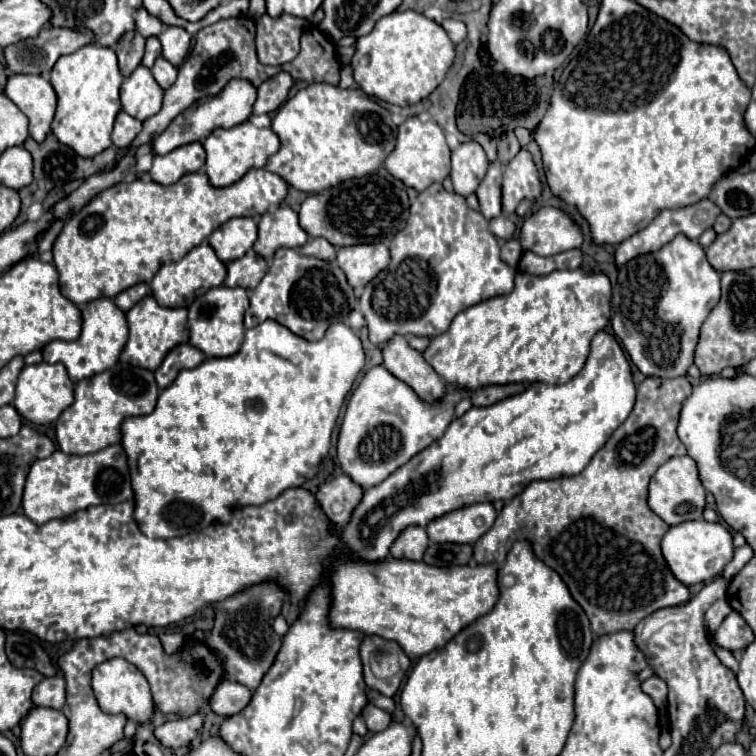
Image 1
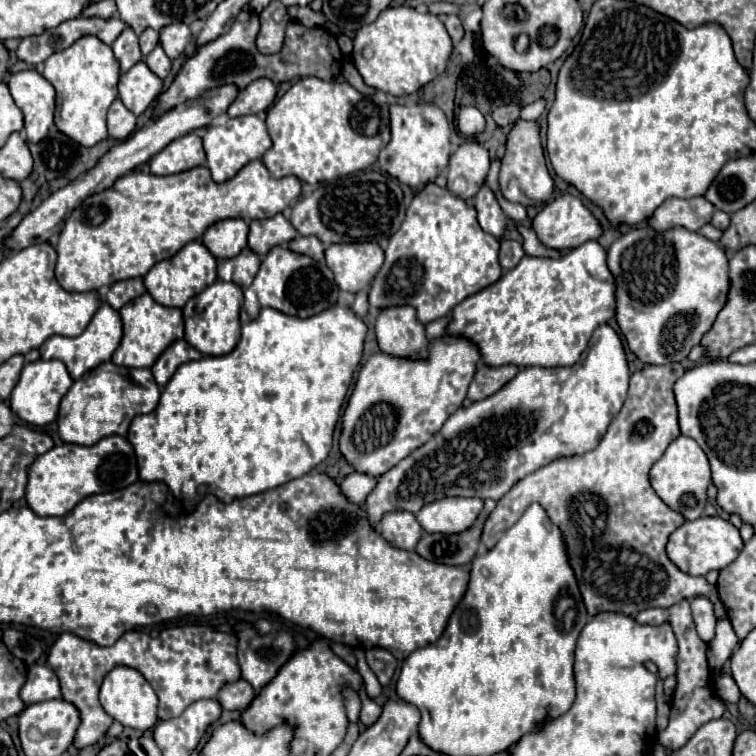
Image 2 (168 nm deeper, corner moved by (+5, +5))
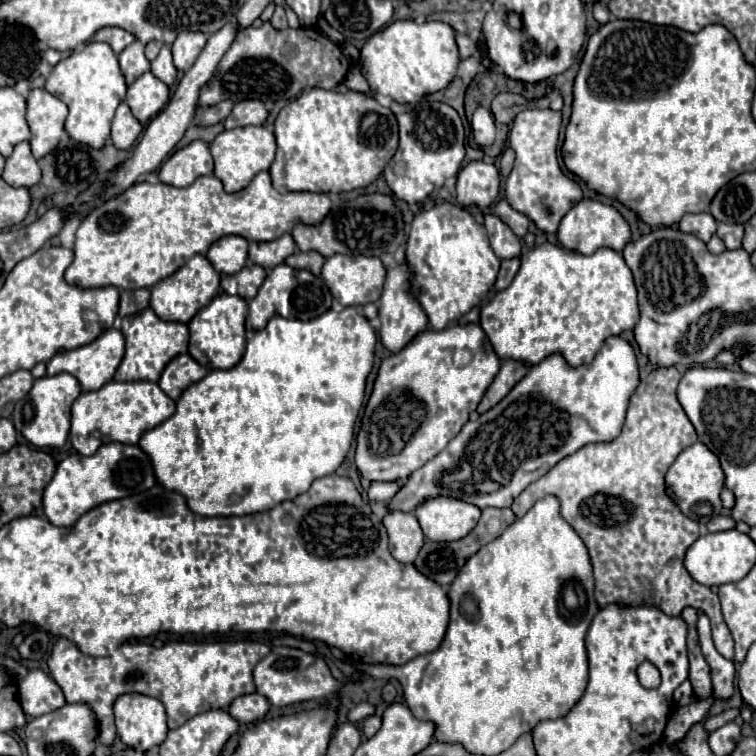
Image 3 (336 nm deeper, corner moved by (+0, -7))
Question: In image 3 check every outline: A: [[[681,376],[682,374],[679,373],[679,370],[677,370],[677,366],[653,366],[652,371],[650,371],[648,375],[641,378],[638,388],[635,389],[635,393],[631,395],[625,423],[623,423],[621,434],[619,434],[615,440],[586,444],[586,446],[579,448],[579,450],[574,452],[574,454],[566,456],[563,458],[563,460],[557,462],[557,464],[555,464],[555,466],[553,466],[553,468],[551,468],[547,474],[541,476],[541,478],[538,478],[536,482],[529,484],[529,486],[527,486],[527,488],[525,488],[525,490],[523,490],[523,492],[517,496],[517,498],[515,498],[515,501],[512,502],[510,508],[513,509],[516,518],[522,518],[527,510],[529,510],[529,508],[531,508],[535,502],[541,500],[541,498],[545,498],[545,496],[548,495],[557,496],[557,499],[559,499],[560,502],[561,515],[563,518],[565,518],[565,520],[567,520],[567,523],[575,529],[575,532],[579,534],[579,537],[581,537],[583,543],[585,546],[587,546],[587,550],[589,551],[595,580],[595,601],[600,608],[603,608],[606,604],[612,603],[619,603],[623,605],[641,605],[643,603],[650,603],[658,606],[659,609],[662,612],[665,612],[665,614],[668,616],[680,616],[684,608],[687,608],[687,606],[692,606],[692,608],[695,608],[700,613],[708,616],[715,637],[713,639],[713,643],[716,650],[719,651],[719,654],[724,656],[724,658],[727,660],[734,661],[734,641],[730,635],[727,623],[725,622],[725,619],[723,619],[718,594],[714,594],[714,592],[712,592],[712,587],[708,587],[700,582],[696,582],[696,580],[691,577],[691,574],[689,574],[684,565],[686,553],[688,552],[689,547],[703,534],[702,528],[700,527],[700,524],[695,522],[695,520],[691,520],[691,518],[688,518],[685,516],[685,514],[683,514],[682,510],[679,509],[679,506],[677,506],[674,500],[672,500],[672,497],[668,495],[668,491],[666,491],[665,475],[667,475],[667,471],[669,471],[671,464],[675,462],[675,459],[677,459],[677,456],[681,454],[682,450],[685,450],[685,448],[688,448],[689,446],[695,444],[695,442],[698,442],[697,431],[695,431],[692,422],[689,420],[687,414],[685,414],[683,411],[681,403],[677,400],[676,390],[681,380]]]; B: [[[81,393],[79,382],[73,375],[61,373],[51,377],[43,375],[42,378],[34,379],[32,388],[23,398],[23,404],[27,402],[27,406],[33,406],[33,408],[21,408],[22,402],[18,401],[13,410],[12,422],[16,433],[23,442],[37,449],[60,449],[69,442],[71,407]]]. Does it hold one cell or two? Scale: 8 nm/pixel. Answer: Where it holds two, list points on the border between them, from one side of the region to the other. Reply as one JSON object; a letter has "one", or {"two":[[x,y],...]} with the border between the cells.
{"A":"one","B":"one"}

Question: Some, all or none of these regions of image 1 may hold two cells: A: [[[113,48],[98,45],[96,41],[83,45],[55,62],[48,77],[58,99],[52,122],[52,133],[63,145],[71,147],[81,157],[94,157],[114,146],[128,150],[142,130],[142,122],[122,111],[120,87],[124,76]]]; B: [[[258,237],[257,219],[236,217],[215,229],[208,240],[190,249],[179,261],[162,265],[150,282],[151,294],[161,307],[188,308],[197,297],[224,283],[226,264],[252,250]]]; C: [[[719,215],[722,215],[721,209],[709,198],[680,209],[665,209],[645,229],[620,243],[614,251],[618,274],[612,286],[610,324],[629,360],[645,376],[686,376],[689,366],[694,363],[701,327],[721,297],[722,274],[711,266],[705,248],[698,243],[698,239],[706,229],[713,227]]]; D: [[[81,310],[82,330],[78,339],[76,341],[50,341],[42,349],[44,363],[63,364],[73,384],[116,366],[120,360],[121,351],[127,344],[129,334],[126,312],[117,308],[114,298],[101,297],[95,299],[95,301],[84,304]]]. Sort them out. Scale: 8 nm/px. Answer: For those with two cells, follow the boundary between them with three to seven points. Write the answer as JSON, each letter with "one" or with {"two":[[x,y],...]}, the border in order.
{"A":{"two":[[121,110],[116,113],[111,129],[110,139],[112,145]]},"B":{"two":[[208,240],[208,244],[214,253],[225,264]]},"C":{"two":[[697,241],[682,233],[678,233],[657,250],[638,254],[618,268]]},"D":"one"}

